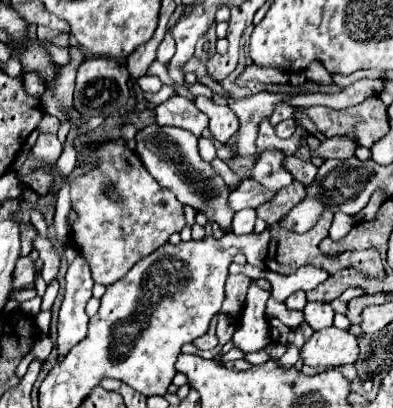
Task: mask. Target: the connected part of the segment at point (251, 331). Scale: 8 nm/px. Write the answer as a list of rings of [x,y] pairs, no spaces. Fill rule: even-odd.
[[[251,280],[245,310],[233,334],[233,344],[243,352],[259,352],[267,344],[271,344],[269,324],[265,320],[265,302],[269,300],[269,296],[269,292],[265,292]]]

